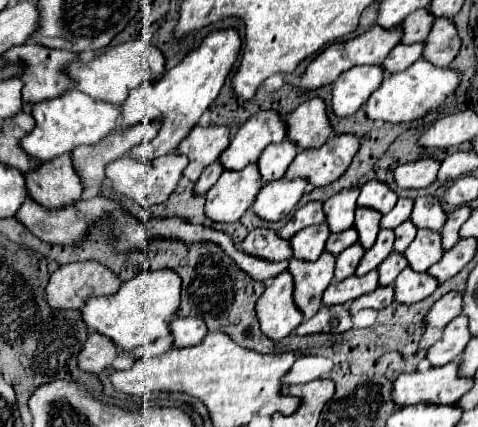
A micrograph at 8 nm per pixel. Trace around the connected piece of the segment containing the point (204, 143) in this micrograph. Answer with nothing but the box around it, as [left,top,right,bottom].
[176,127,230,181]

